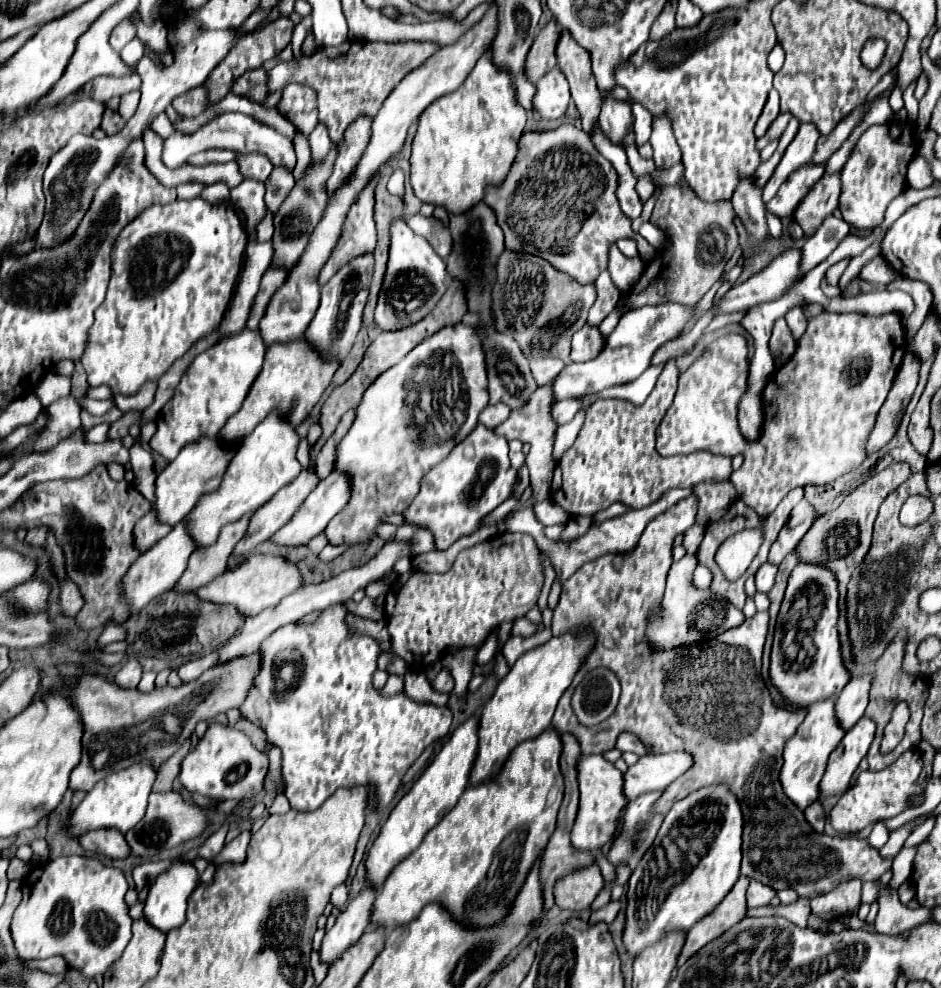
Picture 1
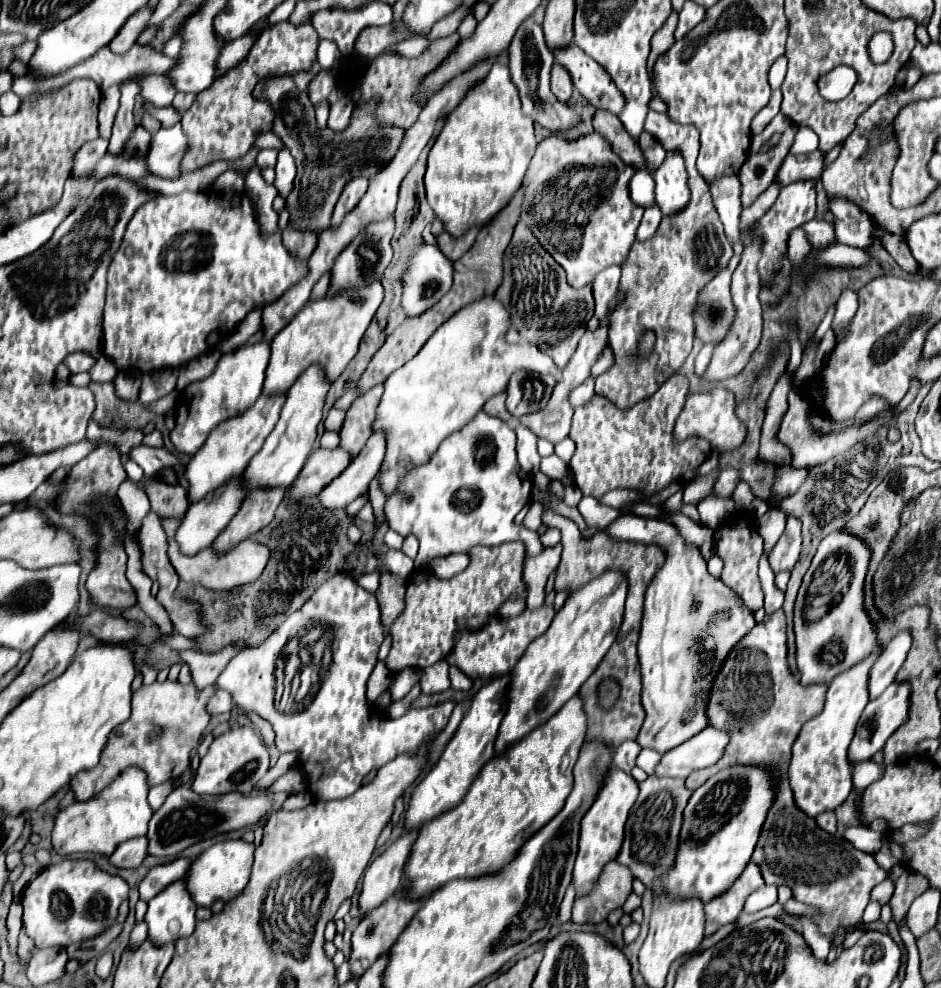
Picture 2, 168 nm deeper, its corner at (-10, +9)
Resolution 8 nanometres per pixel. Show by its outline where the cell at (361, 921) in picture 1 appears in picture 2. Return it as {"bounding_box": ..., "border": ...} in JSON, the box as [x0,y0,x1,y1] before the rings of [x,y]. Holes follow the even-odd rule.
{"bounding_box":[359,831,417,919],"border":[[[417,831],[405,833],[387,851],[383,851],[371,861],[365,871],[359,895],[359,919],[367,915],[367,911],[373,911],[381,903],[385,903],[387,897],[395,895],[395,891],[399,891],[403,879],[403,865],[415,839]]]}

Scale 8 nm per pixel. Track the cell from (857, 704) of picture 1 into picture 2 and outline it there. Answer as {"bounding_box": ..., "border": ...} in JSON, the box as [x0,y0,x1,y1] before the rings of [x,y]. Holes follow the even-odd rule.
{"bounding_box":[869,631,911,699],"border":[[[901,631],[879,655],[875,667],[871,667],[869,675],[869,699],[877,699],[895,679],[899,667],[903,665],[907,651],[911,647],[909,631]]]}

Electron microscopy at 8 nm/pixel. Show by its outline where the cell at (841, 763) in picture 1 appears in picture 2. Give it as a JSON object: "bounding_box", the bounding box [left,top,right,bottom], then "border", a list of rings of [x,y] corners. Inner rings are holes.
{"bounding_box":[849,683,909,765],"border":[[[891,683],[891,687],[887,687],[887,691],[883,691],[875,701],[869,701],[863,715],[861,715],[861,719],[859,719],[855,737],[853,737],[853,741],[849,745],[851,763],[855,765],[859,761],[869,761],[877,751],[881,751],[887,737],[901,723],[905,723],[907,711],[909,711],[909,685],[907,683]]]}

